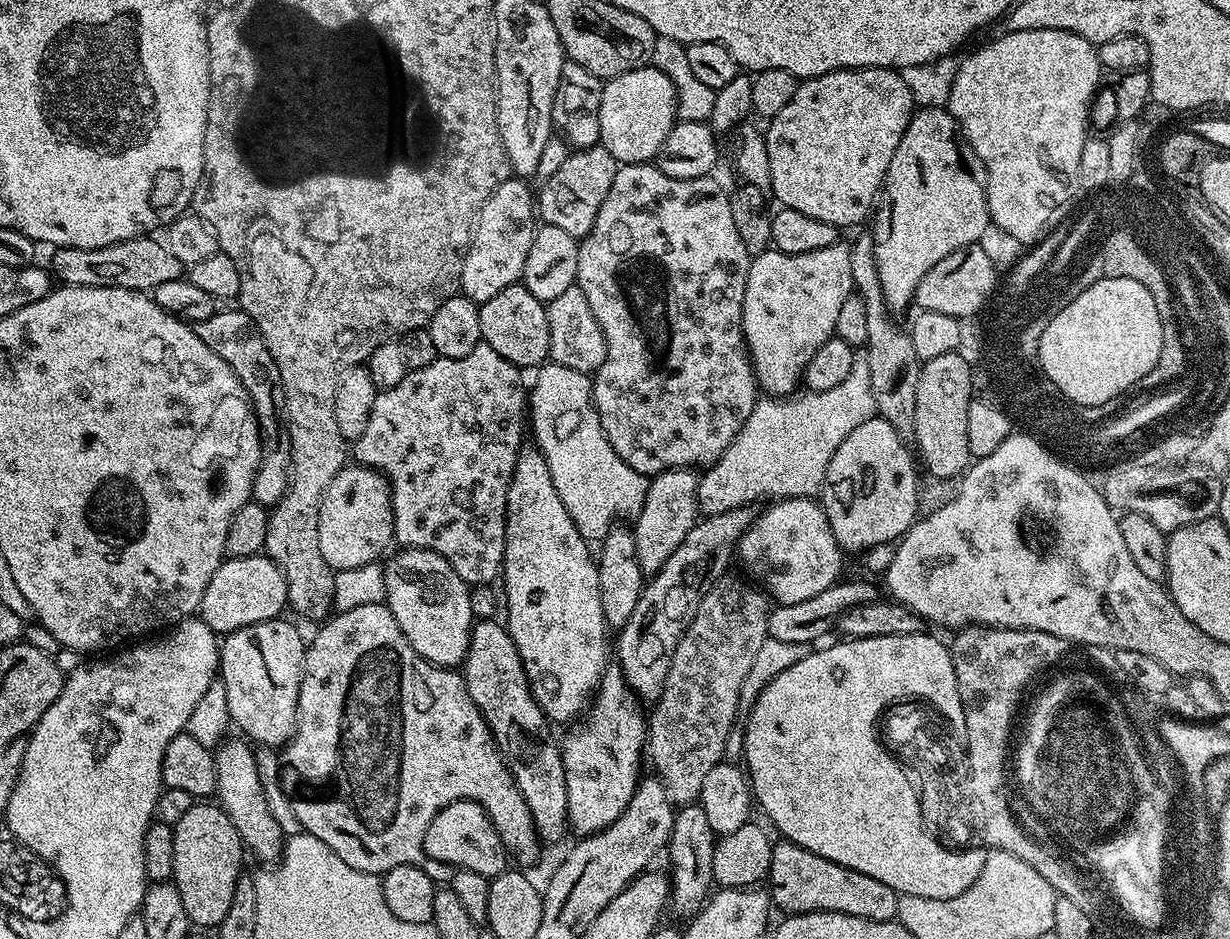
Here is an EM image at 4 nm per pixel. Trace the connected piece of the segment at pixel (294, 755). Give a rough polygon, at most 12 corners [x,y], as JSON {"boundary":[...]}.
{"boundary":[[384,602],[317,628],[282,749],[299,827],[346,866],[454,869],[476,800],[542,841],[463,675]]}

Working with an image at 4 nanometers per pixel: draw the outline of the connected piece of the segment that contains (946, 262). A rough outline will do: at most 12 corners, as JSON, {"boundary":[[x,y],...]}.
{"boundary":[[980,247],[942,258],[916,291],[926,312],[975,317],[998,288]]}

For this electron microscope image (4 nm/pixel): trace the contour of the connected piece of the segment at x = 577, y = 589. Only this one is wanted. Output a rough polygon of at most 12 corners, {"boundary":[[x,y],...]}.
{"boundary":[[550,466],[506,494],[506,627],[556,726],[610,663],[597,561]]}

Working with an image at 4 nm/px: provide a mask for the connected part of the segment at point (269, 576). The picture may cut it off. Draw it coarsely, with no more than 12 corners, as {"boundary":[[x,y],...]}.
{"boundary":[[267,555],[228,558],[198,616],[227,634],[277,619],[286,578]]}

